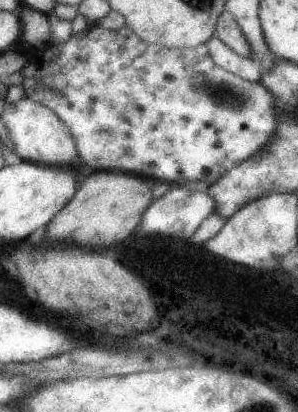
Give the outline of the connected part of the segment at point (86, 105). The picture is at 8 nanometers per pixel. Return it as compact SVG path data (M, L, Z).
M94 24L72 34L66 40L52 40L42 51L25 49L22 53L25 64L18 70L18 74L22 77L21 85L24 87L25 96L38 104L42 104L42 106L46 106L66 124L66 128L68 128L72 140L76 144L78 158L82 160L83 165L90 166L92 170L128 172L128 174L142 175L144 178L159 180L160 183L170 186L183 185L186 181L196 182L198 180L209 187L220 176L226 174L230 168L242 164L244 160L254 156L258 150L262 150L270 142L270 138L276 130L274 96L259 81L244 80L244 78L234 76L234 74L226 72L220 66L216 66L207 52L205 43L193 47L164 48L164 46L143 42L128 26L122 26L118 30L108 30L102 28L99 24Z

